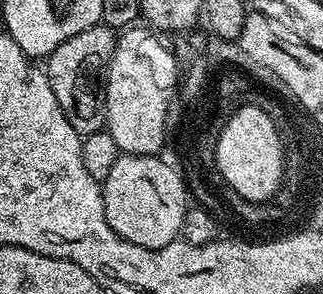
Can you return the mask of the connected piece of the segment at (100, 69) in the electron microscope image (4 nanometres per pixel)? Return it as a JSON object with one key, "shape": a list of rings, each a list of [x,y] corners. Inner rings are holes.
{"shape":[[[102,23],[89,27],[89,31],[81,31],[81,35],[73,35],[73,39],[65,39],[65,43],[61,43],[61,47],[57,47],[57,51],[53,51],[50,57],[45,61],[45,72],[49,83],[53,87],[53,95],[57,95],[57,103],[61,103],[61,111],[65,111],[65,119],[69,119],[69,123],[73,126],[73,131],[77,131],[81,135],[89,133],[98,133],[107,124],[107,68],[113,59],[113,51],[117,40],[116,30],[111,29]]]}

